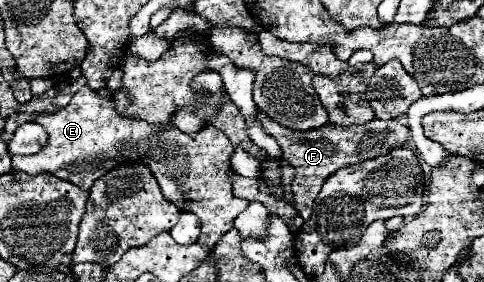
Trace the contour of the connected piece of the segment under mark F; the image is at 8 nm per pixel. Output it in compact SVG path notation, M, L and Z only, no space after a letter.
M258 113L258 119L264 123L264 129L278 141L282 149L282 157L296 169L296 177L292 181L292 191L294 191L294 201L296 201L296 211L302 215L304 221L312 215L312 203L322 187L322 183L336 173L342 167L362 163L366 159L374 159L378 155L386 155L396 147L406 145L406 139L410 135L410 129L404 127L398 119L372 119L360 127L346 127L346 129L310 129L310 131L294 131L288 127L282 127L280 123L274 123L268 119L264 113Z

